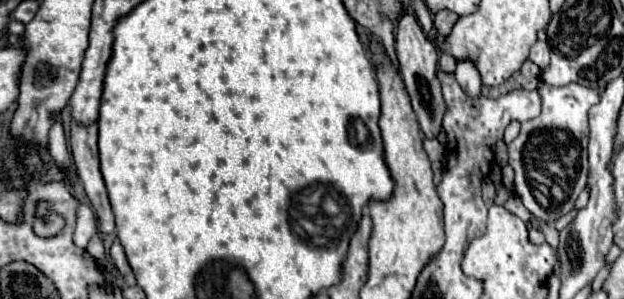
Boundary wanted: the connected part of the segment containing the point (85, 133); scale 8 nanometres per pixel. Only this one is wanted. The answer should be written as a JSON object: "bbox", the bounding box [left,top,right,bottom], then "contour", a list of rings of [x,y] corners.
{"bbox":[72,120,114,234],"contour":[[[72,120],[72,156],[76,162],[78,178],[84,182],[86,196],[92,202],[96,216],[98,216],[98,228],[104,234],[114,232],[114,212],[110,208],[108,192],[104,186],[104,178],[100,172],[100,158],[98,158],[98,122],[90,126],[76,124]]]}

